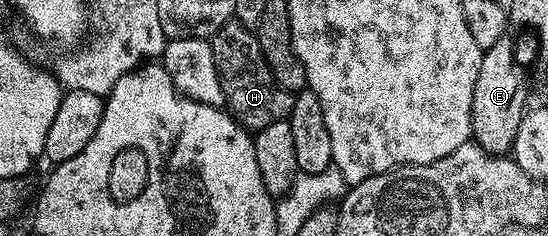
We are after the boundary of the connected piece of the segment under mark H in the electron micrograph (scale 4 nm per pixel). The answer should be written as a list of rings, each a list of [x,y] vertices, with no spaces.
[[[233,19],[210,38],[210,44],[214,71],[218,71],[218,83],[222,83],[224,105],[241,129],[255,131],[287,119],[292,110],[293,94],[287,93],[274,79],[253,30]]]

